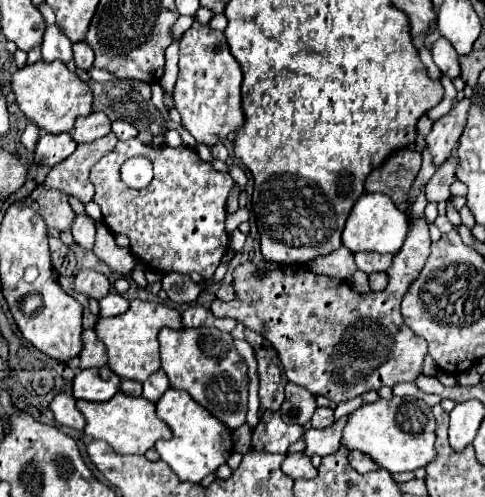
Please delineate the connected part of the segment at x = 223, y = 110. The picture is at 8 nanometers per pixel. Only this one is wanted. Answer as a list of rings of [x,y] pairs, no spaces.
[[[194,17],[192,27],[180,41],[180,73],[174,85],[174,103],[182,115],[182,125],[198,143],[212,147],[218,141],[224,141],[230,131],[242,127],[244,113],[240,107],[240,85],[242,71],[230,53],[224,33],[210,29],[210,25],[202,25]]]

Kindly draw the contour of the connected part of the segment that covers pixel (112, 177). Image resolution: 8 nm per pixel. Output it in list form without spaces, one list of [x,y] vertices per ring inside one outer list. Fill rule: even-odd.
[[[128,139],[128,141],[118,141],[116,147],[106,153],[90,171],[90,181],[96,189],[94,193],[94,203],[100,205],[102,209],[102,219],[108,225],[112,233],[122,233],[130,239],[130,249],[132,253],[152,271],[160,273],[200,273],[204,279],[210,279],[220,265],[220,259],[228,251],[228,231],[224,227],[226,221],[226,199],[230,195],[230,189],[234,187],[234,181],[228,173],[216,171],[210,163],[202,161],[196,153],[196,149],[188,149],[184,145],[180,147],[150,147],[144,145],[140,139]],[[144,155],[152,161],[154,165],[154,179],[150,181],[148,187],[144,189],[132,189],[120,179],[120,167],[124,161],[130,157]]]

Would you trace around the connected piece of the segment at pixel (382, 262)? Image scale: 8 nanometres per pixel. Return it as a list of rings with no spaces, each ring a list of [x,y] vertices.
[[[354,253],[356,265],[360,271],[364,271],[366,275],[376,273],[376,271],[386,271],[392,265],[392,255],[380,255],[380,253]]]

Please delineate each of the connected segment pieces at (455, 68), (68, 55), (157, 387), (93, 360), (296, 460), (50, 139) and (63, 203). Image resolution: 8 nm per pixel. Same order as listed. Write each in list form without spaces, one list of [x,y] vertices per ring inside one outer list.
[[[440,37],[434,45],[432,45],[432,55],[434,55],[434,63],[440,67],[440,71],[444,75],[448,75],[450,79],[456,79],[460,75],[460,63],[458,63],[458,53],[452,47],[452,43],[448,43],[444,37]]]
[[[50,25],[44,33],[44,43],[42,43],[42,59],[44,61],[70,61],[72,59],[72,43],[70,39],[62,33],[60,25]]]
[[[160,369],[160,371],[156,371],[152,377],[148,377],[144,381],[144,393],[142,393],[142,397],[152,401],[152,403],[156,403],[164,395],[166,389],[170,389],[170,381],[168,381],[166,373]]]
[[[86,329],[82,333],[82,339],[84,339],[84,349],[80,353],[80,369],[104,367],[108,363],[106,345],[96,337],[94,329]]]
[[[288,453],[282,461],[282,471],[292,479],[314,479],[318,475],[316,467],[310,463],[306,453]]]
[[[60,133],[60,135],[42,135],[34,157],[38,163],[46,167],[54,167],[56,163],[64,161],[66,157],[72,155],[72,151],[78,147],[78,143],[72,139],[70,133]]]
[[[42,185],[42,193],[38,197],[38,213],[40,217],[48,223],[48,227],[54,227],[58,231],[70,229],[72,221],[74,221],[74,211],[68,203],[68,195],[64,195],[58,189],[46,189]]]

